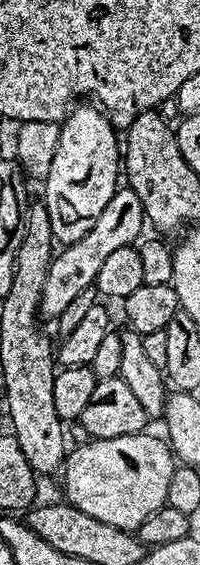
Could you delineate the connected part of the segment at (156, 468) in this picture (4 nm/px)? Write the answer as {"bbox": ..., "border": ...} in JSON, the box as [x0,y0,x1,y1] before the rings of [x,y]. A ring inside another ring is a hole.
{"bbox":[61,434,176,532],"border":[[[150,434],[91,439],[82,446],[75,446],[67,454],[64,470],[61,472],[62,487],[66,490],[65,502],[80,509],[80,513],[88,513],[88,517],[96,517],[96,521],[104,521],[104,525],[116,525],[116,529],[137,532],[147,517],[152,517],[156,509],[166,506],[168,481],[172,481],[172,473],[176,466],[174,452],[170,450],[169,442],[165,438],[157,439]]]}

